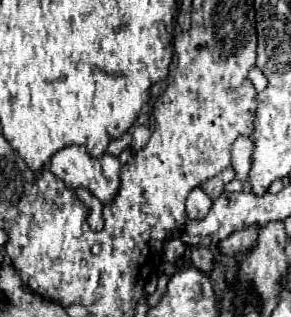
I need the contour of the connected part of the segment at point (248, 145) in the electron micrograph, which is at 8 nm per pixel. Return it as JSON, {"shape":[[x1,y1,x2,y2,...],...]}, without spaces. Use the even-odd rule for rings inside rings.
{"shape":[[240,136,232,146,232,166,236,170,236,178,240,180,248,180,252,150,254,150,254,142,248,136]]}

